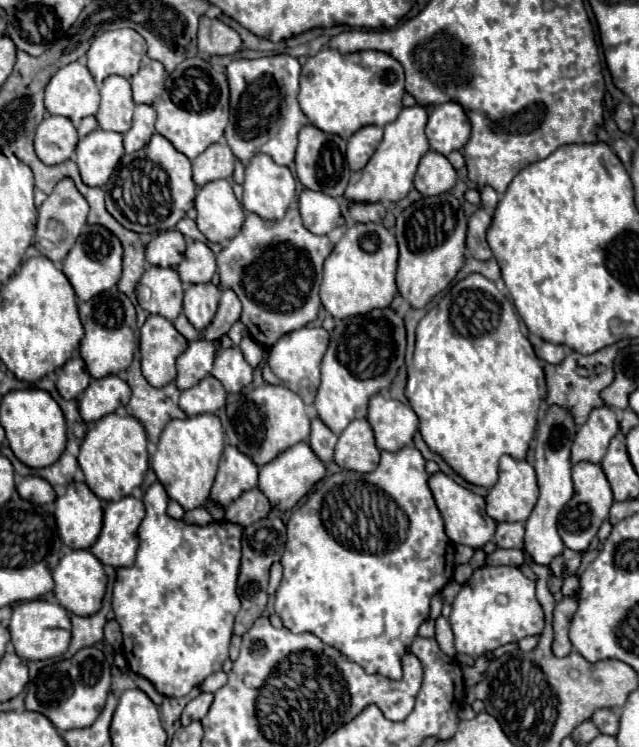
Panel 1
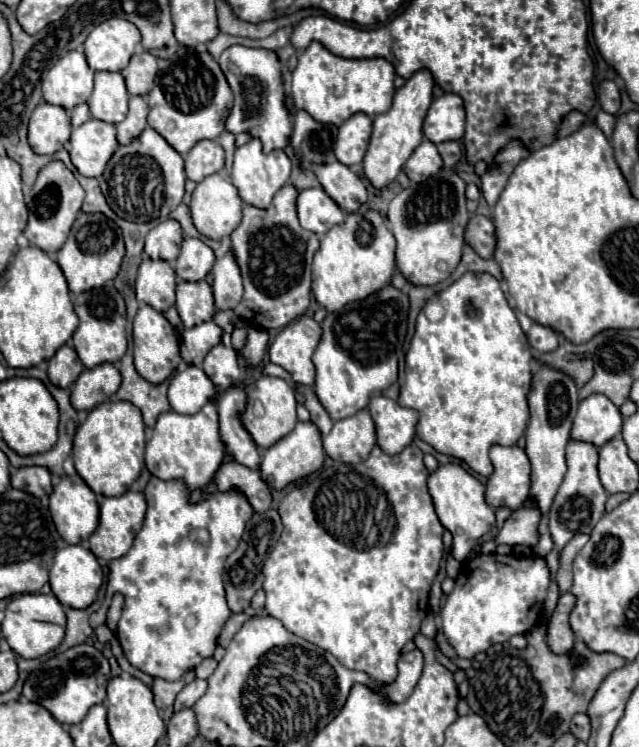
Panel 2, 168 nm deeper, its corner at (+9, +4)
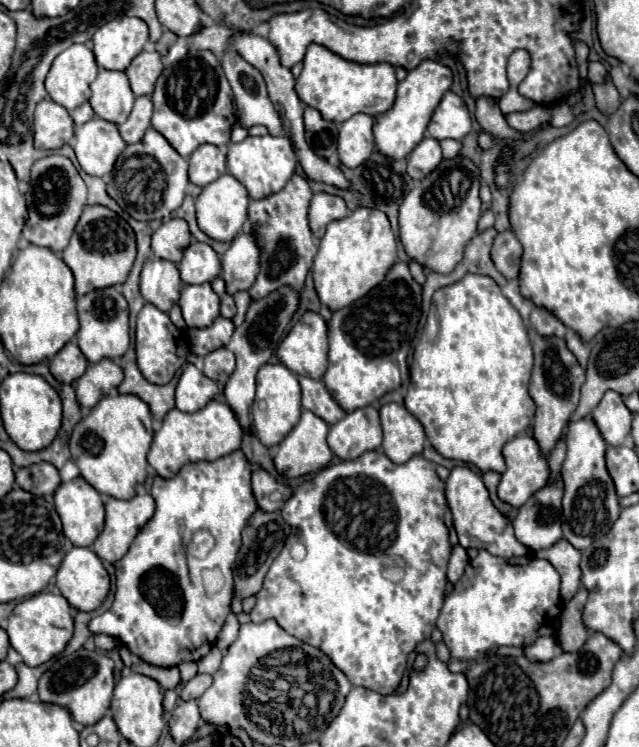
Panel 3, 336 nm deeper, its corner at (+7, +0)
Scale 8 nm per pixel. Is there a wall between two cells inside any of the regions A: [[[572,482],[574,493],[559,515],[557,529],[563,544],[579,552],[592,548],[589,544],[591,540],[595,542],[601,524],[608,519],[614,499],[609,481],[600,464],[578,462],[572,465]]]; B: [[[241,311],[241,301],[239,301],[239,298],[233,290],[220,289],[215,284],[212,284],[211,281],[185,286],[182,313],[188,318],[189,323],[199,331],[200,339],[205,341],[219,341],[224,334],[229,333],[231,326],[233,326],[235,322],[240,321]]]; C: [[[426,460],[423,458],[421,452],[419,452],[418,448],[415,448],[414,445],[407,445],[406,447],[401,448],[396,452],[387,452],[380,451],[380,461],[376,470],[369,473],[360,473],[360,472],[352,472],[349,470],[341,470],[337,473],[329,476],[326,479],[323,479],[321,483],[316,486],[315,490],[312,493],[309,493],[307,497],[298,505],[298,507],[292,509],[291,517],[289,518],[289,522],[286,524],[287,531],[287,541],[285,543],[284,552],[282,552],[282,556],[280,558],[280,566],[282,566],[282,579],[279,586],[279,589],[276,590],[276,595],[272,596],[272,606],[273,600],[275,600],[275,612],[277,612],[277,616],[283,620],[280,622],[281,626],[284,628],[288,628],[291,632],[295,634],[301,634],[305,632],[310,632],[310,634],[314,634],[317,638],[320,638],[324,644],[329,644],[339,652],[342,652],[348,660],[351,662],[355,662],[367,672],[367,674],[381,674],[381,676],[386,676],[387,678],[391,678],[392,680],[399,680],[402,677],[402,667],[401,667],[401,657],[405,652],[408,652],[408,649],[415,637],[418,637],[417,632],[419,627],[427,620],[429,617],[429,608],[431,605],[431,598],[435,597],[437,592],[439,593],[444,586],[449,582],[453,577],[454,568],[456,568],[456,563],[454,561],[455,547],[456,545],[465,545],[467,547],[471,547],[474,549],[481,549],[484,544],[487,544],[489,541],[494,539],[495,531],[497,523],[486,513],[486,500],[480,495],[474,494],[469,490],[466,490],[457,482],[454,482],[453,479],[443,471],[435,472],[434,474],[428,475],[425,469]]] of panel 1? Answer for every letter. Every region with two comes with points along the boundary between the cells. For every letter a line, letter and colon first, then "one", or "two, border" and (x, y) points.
A: one
B: two, border (222, 289), (216, 311), (211, 321), (200, 333)
C: two, border (428, 475), (428, 488), (432, 493), (436, 508), (440, 514), (444, 532), (456, 544)

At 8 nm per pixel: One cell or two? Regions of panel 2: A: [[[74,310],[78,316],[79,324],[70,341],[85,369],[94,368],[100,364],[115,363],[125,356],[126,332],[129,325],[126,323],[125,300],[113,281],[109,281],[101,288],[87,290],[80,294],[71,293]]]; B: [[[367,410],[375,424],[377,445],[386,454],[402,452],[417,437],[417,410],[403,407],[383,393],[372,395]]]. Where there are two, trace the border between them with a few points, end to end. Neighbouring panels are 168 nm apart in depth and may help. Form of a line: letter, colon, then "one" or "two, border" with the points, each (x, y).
A: one
B: one

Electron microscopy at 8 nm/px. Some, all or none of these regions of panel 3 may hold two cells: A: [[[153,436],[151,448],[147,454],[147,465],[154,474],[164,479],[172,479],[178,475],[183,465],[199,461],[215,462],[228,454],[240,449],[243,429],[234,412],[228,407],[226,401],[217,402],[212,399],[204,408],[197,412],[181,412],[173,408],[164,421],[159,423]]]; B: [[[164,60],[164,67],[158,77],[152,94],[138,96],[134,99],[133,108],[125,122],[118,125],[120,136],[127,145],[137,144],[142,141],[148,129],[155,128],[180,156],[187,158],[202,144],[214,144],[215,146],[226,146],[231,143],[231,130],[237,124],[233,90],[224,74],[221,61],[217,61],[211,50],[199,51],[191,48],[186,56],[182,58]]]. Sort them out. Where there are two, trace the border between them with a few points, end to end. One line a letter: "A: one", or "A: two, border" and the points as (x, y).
A: one
B: two, border (150, 96), (152, 102), (151, 126)

